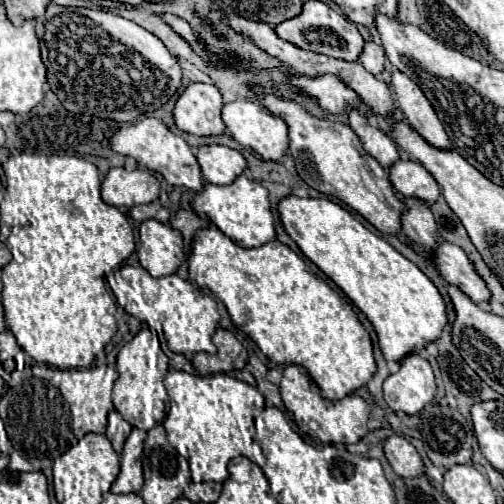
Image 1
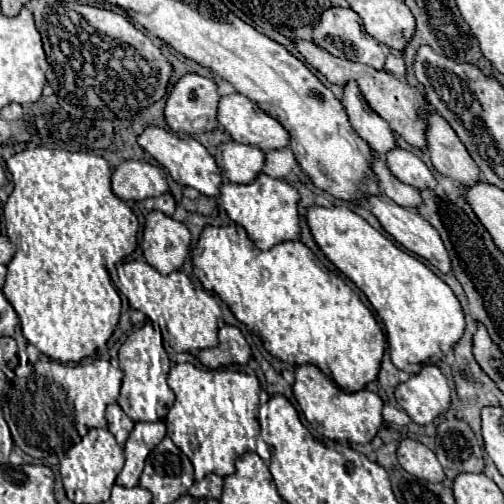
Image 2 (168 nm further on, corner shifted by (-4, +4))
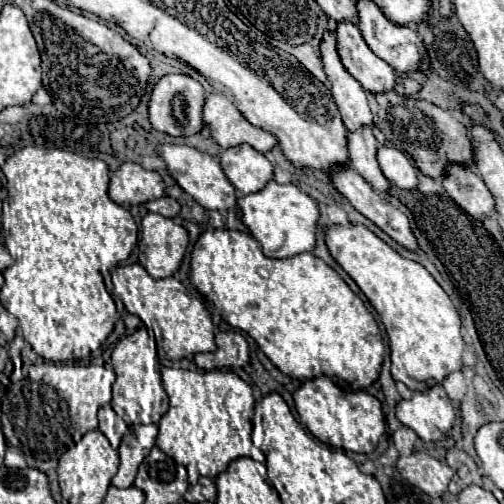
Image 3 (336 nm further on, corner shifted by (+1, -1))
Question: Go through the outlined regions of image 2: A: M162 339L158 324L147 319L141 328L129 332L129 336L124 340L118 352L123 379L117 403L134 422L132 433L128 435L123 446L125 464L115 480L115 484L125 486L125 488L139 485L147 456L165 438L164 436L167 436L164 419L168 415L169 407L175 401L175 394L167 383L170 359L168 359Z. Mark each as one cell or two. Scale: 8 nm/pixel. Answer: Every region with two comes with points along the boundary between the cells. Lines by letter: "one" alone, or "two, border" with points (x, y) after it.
A: two, border (163, 421), (161, 419), (137, 421), (134, 424)

